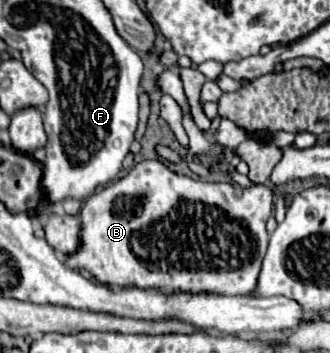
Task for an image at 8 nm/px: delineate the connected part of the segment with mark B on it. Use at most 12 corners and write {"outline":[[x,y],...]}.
{"outline":[[145,160],[83,206],[101,284],[253,294],[269,186]]}

